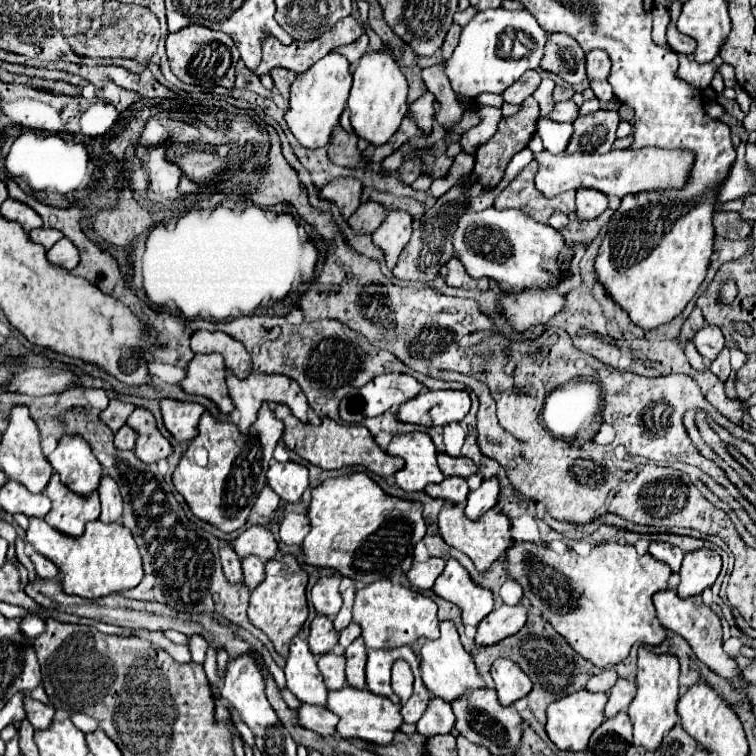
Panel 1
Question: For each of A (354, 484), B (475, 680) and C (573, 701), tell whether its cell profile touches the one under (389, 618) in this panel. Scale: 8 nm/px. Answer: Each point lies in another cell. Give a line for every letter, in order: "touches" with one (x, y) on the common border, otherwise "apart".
A: touches (376, 580)
B: touches (428, 638)
C: apart

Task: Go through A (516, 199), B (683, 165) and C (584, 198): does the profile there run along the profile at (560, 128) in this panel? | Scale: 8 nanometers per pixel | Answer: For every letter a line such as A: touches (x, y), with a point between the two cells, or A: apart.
A: apart
B: touches (554, 152)
C: apart

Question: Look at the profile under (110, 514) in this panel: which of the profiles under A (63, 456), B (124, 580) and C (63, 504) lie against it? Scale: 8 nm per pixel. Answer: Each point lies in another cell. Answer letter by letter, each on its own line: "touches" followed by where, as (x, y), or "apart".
A: touches (99, 483)
B: touches (107, 523)
C: touches (99, 505)

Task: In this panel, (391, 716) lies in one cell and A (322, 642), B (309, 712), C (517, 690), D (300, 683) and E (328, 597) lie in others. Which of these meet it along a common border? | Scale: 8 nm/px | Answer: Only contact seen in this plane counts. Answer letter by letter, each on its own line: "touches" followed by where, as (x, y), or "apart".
A: apart
B: touches (337, 718)
C: apart
D: touches (327, 698)
E: apart

